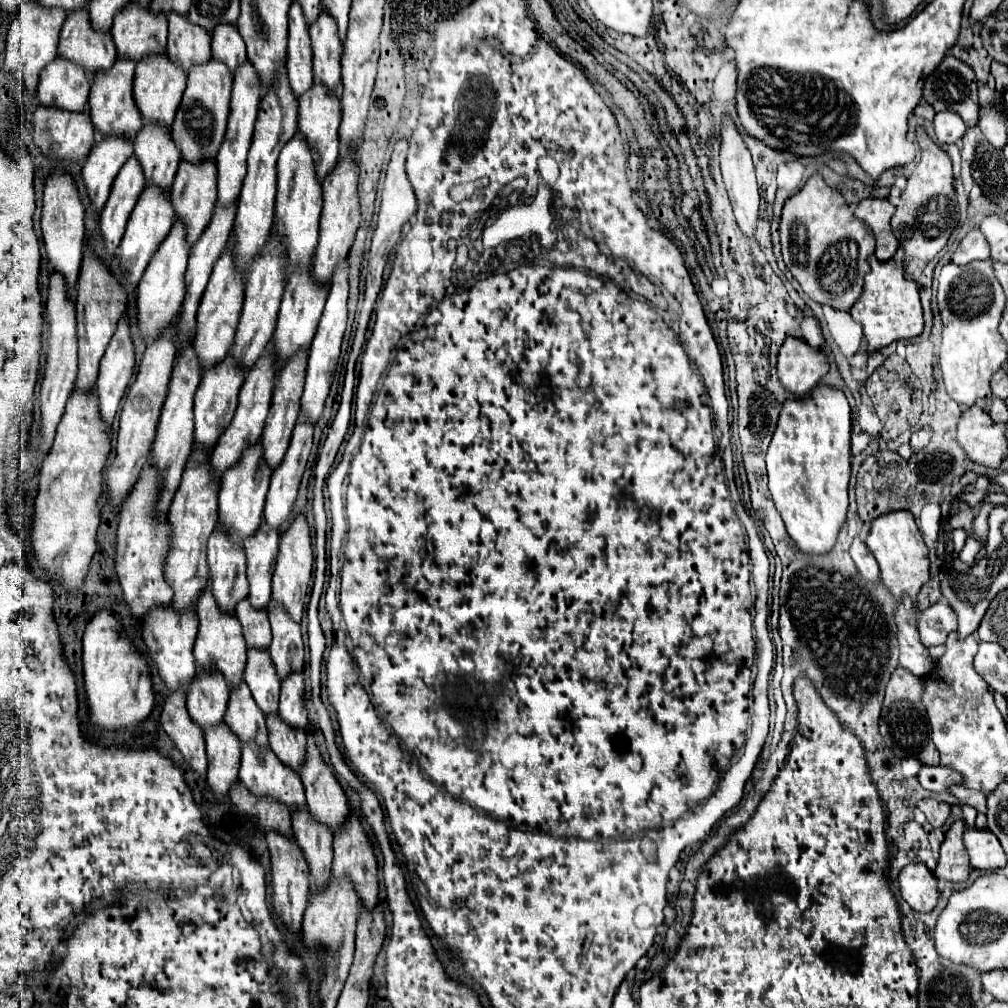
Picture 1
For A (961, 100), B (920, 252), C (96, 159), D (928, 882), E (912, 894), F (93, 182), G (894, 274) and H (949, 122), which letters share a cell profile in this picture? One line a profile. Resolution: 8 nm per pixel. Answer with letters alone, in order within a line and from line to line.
A
B
C F
D E
G
H

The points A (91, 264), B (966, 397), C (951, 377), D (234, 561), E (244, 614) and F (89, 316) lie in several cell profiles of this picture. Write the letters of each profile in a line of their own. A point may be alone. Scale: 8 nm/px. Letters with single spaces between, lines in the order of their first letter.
A F
B C
D
E

